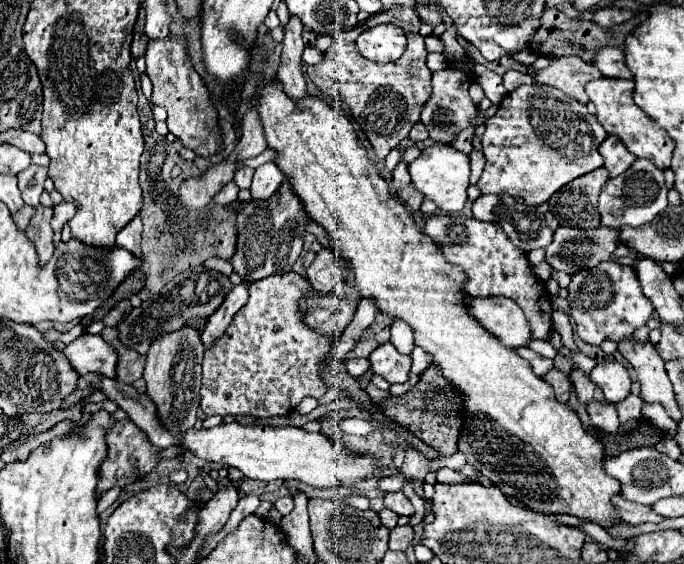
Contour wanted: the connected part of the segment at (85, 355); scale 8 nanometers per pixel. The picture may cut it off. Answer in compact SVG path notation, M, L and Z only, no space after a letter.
M81 335L73 343L69 343L63 349L65 357L69 359L71 367L85 375L89 371L99 371L107 377L115 377L115 365L117 365L117 351L103 341L101 335Z

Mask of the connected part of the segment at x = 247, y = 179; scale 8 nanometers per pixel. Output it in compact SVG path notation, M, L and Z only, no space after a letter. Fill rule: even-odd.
M239 167L239 171L235 173L235 183L241 187L241 189L249 189L251 187L251 177L253 177L253 169L251 167Z

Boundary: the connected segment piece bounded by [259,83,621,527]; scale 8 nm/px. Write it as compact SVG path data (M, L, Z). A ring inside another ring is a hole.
M281 83L259 85L259 95L259 115L267 143L279 153L275 165L293 181L293 191L301 197L309 217L335 239L339 265L355 273L361 297L375 299L381 313L409 323L415 331L415 345L423 347L433 357L433 363L439 365L441 373L465 393L465 425L459 451L467 461L475 465L485 479L503 489L505 495L515 495L535 511L567 513L583 521L595 521L601 527L621 523L611 505L611 497L619 493L619 481L609 477L603 469L601 441L581 427L573 409L555 399L551 385L537 377L529 363L465 313L465 293L461 289L465 281L463 271L445 261L437 245L417 229L411 213L389 193L389 183L367 157L347 116L311 95L303 101L291 101L283 93Z

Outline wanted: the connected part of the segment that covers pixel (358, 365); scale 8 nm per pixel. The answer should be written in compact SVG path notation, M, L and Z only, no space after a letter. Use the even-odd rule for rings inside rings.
M349 359L345 365L347 365L347 371L351 377L361 377L369 369L367 359Z

